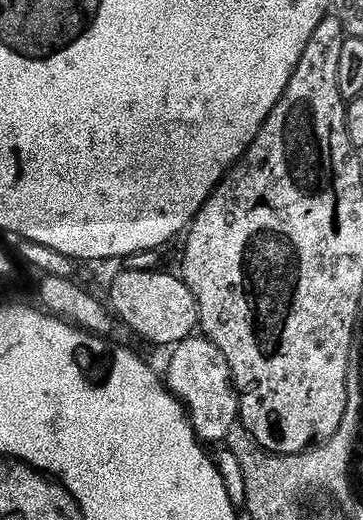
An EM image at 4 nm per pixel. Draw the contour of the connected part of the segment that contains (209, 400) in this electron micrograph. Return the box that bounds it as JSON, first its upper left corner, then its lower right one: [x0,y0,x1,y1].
[165,335,239,443]

